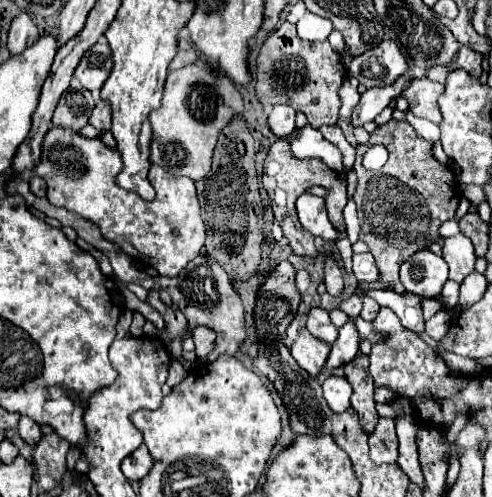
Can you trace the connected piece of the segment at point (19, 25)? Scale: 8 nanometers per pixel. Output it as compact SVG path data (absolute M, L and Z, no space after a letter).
M20 13L18 17L12 19L10 31L8 31L8 51L12 55L18 55L24 49L32 47L36 39L38 39L38 29L30 15Z

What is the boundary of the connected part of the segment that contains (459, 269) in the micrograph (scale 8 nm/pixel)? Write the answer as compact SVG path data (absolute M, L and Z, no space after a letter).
M464 233L446 237L442 241L442 257L450 267L450 279L458 283L464 281L464 277L474 269L474 261L476 261L474 245Z

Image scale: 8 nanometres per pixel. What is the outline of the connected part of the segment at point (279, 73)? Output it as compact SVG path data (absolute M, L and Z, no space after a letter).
M284 21L264 41L258 55L256 71L256 95L262 105L284 103L308 117L308 123L318 129L320 125L336 125L340 111L338 89L346 79L346 67L342 65L340 53L336 53L328 41L310 43L296 35L296 25Z

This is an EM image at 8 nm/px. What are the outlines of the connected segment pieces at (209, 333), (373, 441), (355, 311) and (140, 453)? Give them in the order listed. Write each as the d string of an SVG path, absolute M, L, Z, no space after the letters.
M196 327L192 331L192 339L196 343L196 355L198 357L206 357L208 353L212 353L214 349L214 343L216 343L216 333L212 329L206 329L206 327Z
M394 419L378 421L378 429L370 437L370 459L376 465L398 461L398 437Z
M354 293L350 299L346 299L346 301L342 301L342 305L340 305L340 309L344 311L344 313L348 313L350 317L358 317L360 315L360 297L358 297L358 293Z
M142 445L130 457L126 457L126 461L122 461L122 473L128 481L140 481L150 473L152 465L154 465L154 459L150 451Z

